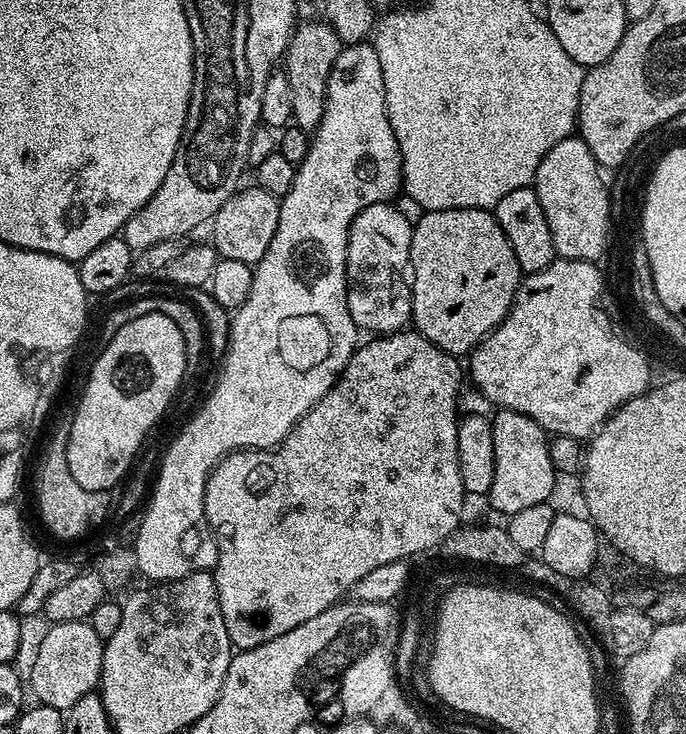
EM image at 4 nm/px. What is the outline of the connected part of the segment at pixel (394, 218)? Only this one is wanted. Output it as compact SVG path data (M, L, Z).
M385 202L383 204L375 204L374 206L366 206L366 210L362 210L352 219L350 226L350 234L348 235L348 245L346 246L346 274L348 275L348 309L350 310L350 318L354 318L357 329L364 328L368 334L387 334L389 332L401 331L412 319L412 294L410 291L409 281L406 279L406 269L409 267L408 255L410 254L410 242L412 241L412 225L411 219L407 220L398 209L395 203Z

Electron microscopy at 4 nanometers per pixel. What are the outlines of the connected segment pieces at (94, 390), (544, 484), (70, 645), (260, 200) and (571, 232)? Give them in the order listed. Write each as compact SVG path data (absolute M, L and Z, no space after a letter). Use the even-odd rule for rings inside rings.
M162 313L142 314L134 322L125 324L101 348L100 357L93 362L92 373L84 384L84 393L76 404L76 413L68 424L66 462L70 462L70 474L74 474L78 486L86 486L86 490L95 492L108 492L121 483L120 479L127 474L136 451L143 446L144 439L148 436L148 431L163 418L164 411L171 406L188 368L182 333Z
M509 408L499 409L495 414L497 416L491 417L494 434L494 482L486 500L487 503L492 503L494 511L504 512L503 515L509 517L518 514L518 510L527 510L530 506L551 501L558 473L554 462L550 462L549 433L538 426L534 418Z
M87 619L53 623L39 647L38 659L27 679L31 695L33 692L39 703L51 708L66 710L74 706L78 698L86 698L97 691L103 657L104 641L98 638L98 634L94 634Z
M255 186L243 188L226 198L226 202L222 202L216 215L212 217L210 243L216 249L219 259L234 258L234 262L246 262L254 266L266 254L266 250L270 250L270 238L274 238L278 230L280 200Z
M579 135L568 136L558 146L554 146L544 155L536 171L534 187L538 202L542 202L542 214L550 226L550 238L554 238L554 250L561 260L599 261L599 256L608 248L608 227L614 224L611 214L610 192L604 189L604 180L590 146Z

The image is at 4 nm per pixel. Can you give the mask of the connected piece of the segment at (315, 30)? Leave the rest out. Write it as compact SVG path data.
M320 18L297 23L292 31L288 50L284 53L282 70L290 82L290 94L294 94L292 119L295 127L304 132L315 133L316 127L322 122L328 79L334 70L334 62L338 62L338 54L345 47L338 33Z

